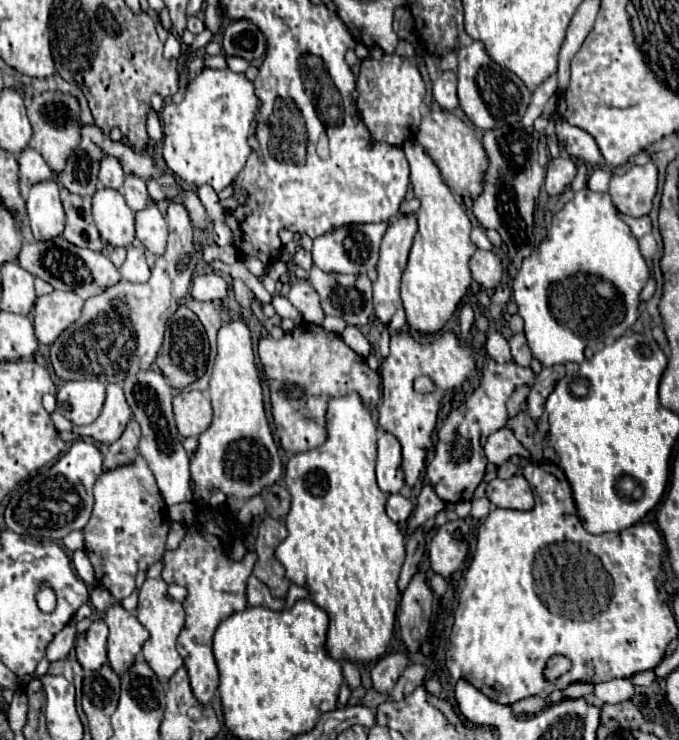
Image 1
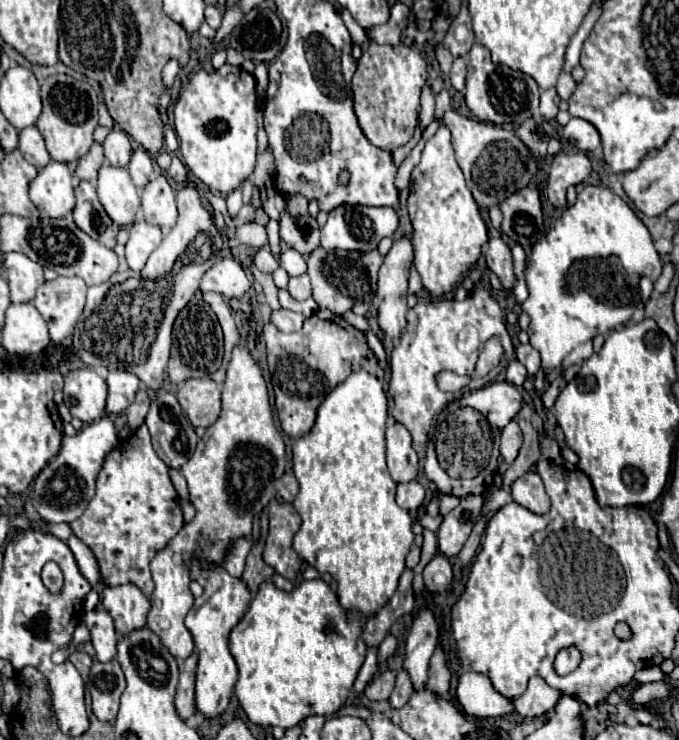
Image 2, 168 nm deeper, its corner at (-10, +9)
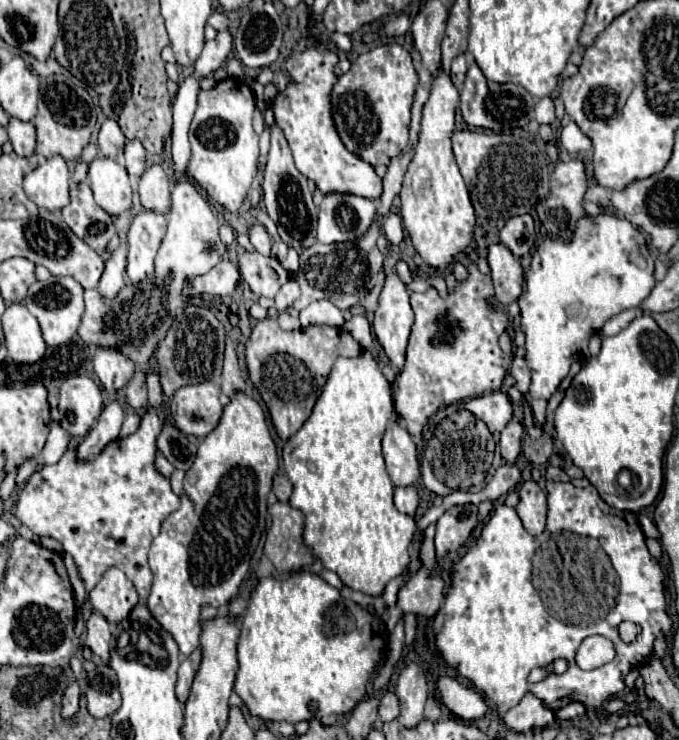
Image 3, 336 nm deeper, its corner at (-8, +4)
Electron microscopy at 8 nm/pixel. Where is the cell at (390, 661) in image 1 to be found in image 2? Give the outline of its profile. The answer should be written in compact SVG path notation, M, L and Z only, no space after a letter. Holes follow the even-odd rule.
M386 670L380 674L380 678L372 680L372 684L364 690L364 694L370 700L388 700L390 692L394 690L394 680L396 680L396 670Z

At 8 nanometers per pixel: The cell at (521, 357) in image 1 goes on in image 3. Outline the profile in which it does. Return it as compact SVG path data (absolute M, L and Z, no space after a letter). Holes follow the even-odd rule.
M514 357L512 367L510 367L510 375L516 379L516 387L520 393L528 393L528 385L530 385L530 369L526 365L526 361L522 357Z

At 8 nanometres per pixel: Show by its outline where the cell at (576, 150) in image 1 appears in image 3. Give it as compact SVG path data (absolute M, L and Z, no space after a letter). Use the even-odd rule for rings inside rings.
M570 121L562 133L560 133L560 143L564 145L564 149L568 153L582 153L582 151L590 151L592 149L592 141L580 131L580 127Z

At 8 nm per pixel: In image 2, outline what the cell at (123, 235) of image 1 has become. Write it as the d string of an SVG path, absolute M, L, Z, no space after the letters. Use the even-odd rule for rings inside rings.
M104 164L98 172L98 198L106 214L116 226L130 226L136 222L140 210L138 190L126 168Z

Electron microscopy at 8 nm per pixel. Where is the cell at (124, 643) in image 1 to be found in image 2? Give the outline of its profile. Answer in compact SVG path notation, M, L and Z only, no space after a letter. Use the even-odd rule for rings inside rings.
M134 584L106 586L102 592L102 604L114 618L120 636L126 636L126 632L134 632L134 628L146 626L150 602Z

